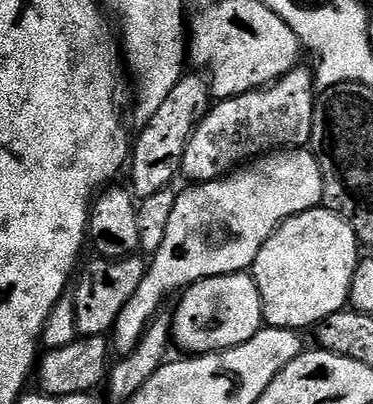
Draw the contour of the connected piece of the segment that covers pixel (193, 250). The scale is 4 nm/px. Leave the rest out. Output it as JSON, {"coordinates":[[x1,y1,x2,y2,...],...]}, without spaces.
{"coordinates":[[287,148,257,157,245,166,238,166,219,180,208,180,186,186,183,192,176,195,176,206,172,206,172,218,168,218,168,230,164,240,160,242,160,250,149,257,146,273,140,282,140,290,128,298,128,306,120,310,120,318,115,322,112,332,112,344,119,353,131,352,142,331,159,311,162,299,169,292,181,293,191,284,207,280,213,276,233,276,253,269,256,254,264,246,264,242,282,225,283,220,292,218,309,208,319,207,322,199,322,171,313,152,306,148]]}

